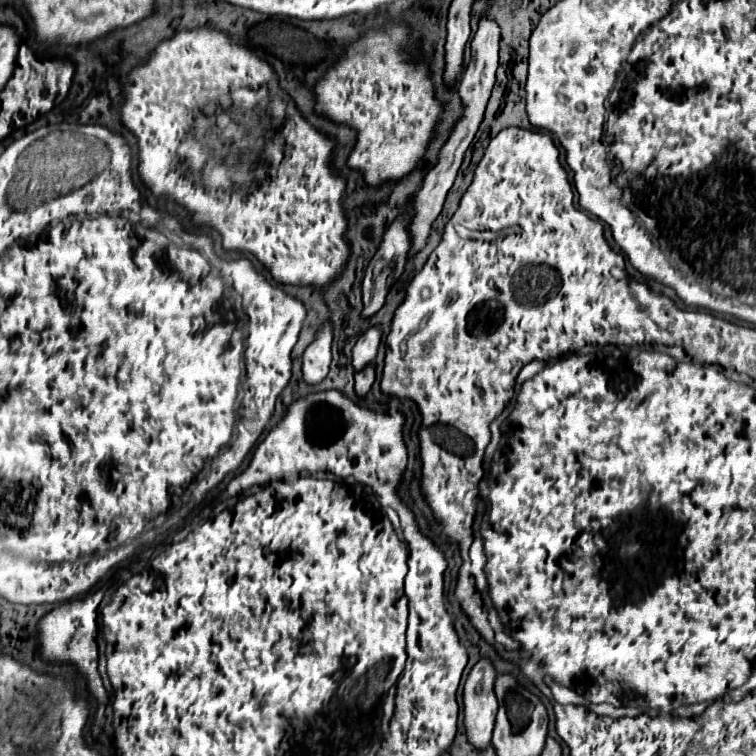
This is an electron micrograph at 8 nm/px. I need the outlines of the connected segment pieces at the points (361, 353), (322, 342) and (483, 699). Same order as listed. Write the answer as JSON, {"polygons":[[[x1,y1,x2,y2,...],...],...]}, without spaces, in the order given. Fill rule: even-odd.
{"polygons":[[[370,328,354,346,352,350,352,366,354,372,364,370,368,364,374,362,376,352,378,352,378,344,380,344,380,328]],[[328,322,320,328,320,336,316,336,316,340,306,348,304,356,302,356,302,374,304,374,304,382,310,386,320,384,330,370,330,342,332,342,332,332,328,328]],[[480,660,464,686,464,726,468,742,478,750,492,746,492,728,496,724,496,672,488,660]]]}

